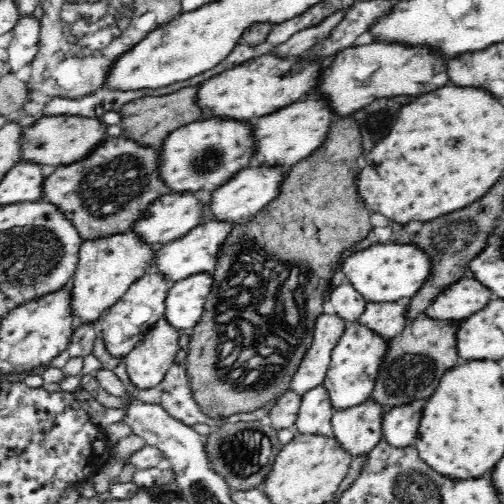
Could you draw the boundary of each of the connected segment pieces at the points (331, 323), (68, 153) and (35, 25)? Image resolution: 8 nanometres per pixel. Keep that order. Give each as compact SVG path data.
M322 313L315 320L314 340L304 360L300 362L290 388L303 395L305 392L322 385L328 376L332 350L336 349L342 334L346 330L346 322L337 314Z
M40 115L31 126L24 127L24 131L26 141L23 161L40 163L45 169L52 164L80 162L108 139L108 124L102 118L82 118L80 115Z
M33 16L20 18L13 28L12 39L7 48L9 70L18 72L22 66L28 66L39 51L39 21Z

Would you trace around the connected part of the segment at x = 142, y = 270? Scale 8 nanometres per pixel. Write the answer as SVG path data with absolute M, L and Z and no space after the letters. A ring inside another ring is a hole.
M132 229L124 233L83 240L82 246L80 246L80 256L78 256L78 266L71 282L73 286L72 309L74 309L74 315L80 318L82 324L97 321L107 308L116 304L118 299L124 296L129 287L134 285L134 282L153 271L156 249L156 246L152 246L152 243L148 243L142 237L142 233Z

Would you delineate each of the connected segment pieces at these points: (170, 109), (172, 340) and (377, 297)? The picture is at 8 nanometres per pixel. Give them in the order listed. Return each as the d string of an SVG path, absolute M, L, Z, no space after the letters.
M200 84L184 87L178 90L178 92L163 96L152 97L151 95L146 95L144 98L138 98L124 104L120 108L120 113L124 114L124 120L120 122L123 134L127 138L137 140L143 146L162 148L170 134L177 128L209 118L209 114L206 115L204 109L200 107L198 90L200 90Z
M166 317L157 320L143 339L122 358L132 382L151 389L164 377L180 350L180 332Z
M378 244L346 258L342 264L351 286L368 302L392 302L412 298L432 276L434 258L416 244Z

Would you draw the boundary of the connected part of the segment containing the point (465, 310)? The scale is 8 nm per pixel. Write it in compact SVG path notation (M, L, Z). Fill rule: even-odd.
M462 278L454 286L446 288L428 308L426 314L430 318L454 318L464 320L478 310L486 308L486 304L492 300L494 292L486 288L482 282L472 278Z

